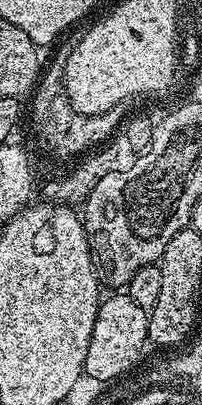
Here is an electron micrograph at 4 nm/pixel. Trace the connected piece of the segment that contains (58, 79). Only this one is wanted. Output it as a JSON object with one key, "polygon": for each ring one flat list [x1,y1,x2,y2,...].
{"polygon":[[59,62,49,65,48,68,46,65,42,69,30,100,29,120,31,116,31,128,35,131,40,146,49,155,56,156,59,160,72,159,71,161,74,161,76,158,106,145,120,131,125,120,122,107,110,108,101,114,93,114,92,116,78,112,68,102,67,95,63,93,63,65]]}

